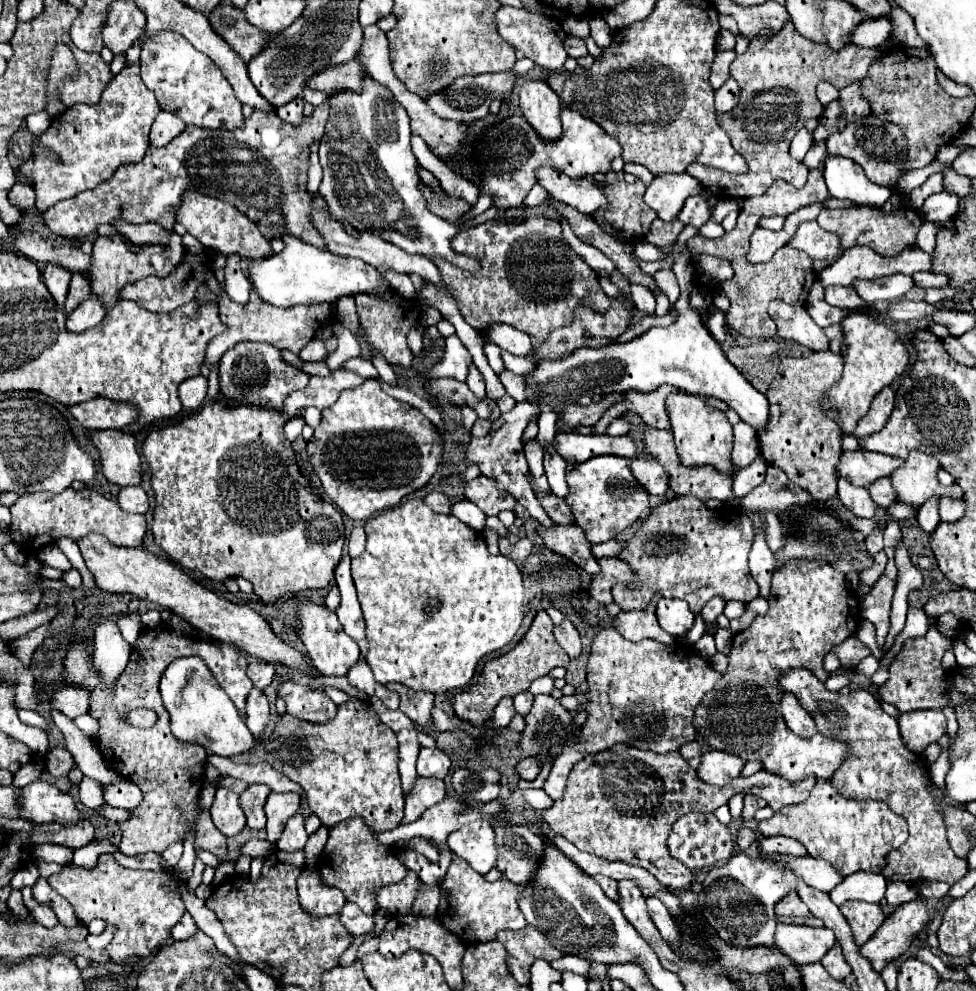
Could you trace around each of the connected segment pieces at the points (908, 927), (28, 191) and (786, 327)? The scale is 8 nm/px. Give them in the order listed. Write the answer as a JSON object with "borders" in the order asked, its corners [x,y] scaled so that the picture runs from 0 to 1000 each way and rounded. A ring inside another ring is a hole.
{"borders":[[[[947,904],[920,914],[912,926],[906,928],[902,938],[881,957],[883,965],[889,967],[898,981],[906,977],[910,969],[920,967],[936,951],[941,940],[951,934],[953,918]]],[[[18,184],[18,202],[12,196],[12,204],[18,206],[18,210],[33,210],[35,208],[35,190],[27,184]]],[[[791,303],[789,319],[797,329],[797,339],[803,343],[814,343],[830,353],[848,353],[848,341],[844,333],[830,321],[824,307],[805,307],[801,303]]]]}

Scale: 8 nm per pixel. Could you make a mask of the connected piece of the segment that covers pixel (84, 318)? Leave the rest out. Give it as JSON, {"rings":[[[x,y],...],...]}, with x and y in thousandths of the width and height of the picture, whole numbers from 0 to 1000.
{"rings":[[[92,299],[86,307],[82,307],[72,319],[70,319],[70,333],[74,335],[86,335],[94,329],[98,329],[109,317],[107,307],[102,307],[102,303],[98,303],[98,299]]]}

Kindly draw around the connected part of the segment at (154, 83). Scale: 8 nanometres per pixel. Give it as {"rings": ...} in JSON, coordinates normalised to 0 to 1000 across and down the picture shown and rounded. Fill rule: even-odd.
{"rings":[[[164,32],[160,36],[152,36],[145,54],[143,54],[145,81],[160,95],[162,105],[184,117],[191,125],[199,125],[215,131],[242,131],[250,127],[248,105],[238,95],[238,87],[221,69],[221,65],[201,50],[186,34],[180,32]]]}

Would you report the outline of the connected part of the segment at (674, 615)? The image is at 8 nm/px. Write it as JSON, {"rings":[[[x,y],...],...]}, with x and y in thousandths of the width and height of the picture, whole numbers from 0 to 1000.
{"rings":[[[678,603],[674,607],[672,622],[676,632],[689,642],[701,642],[711,630],[711,620],[705,609],[693,603]]]}

